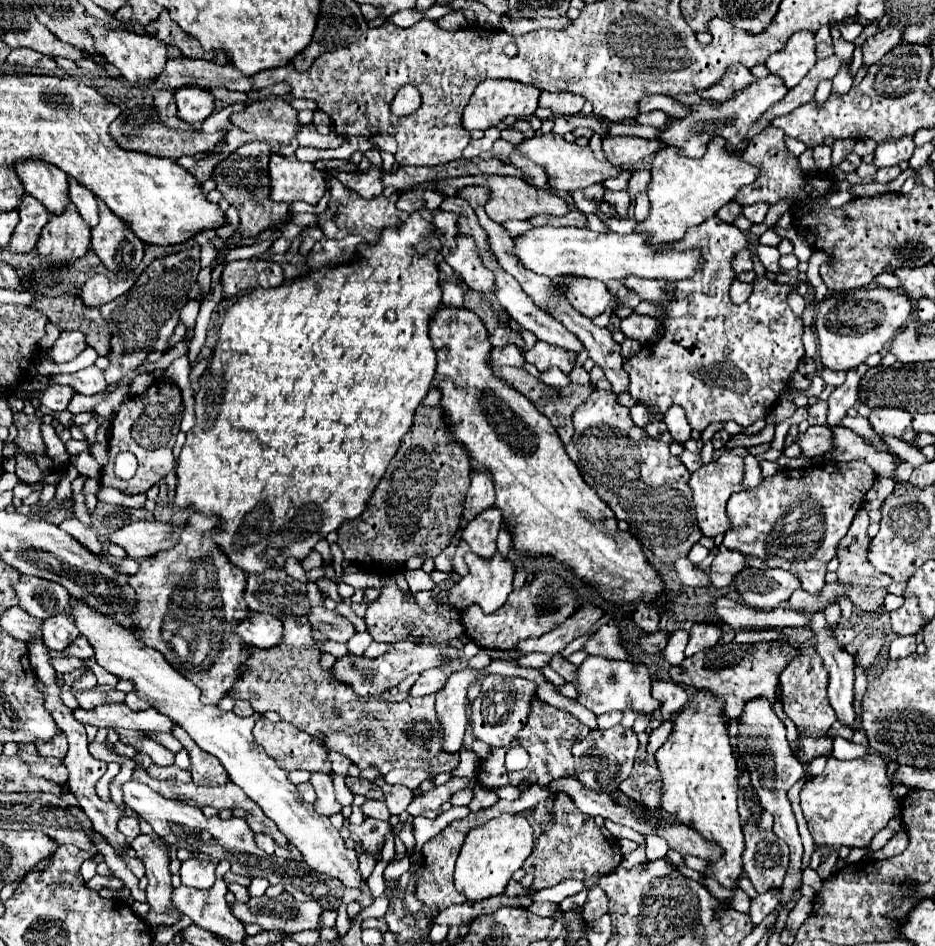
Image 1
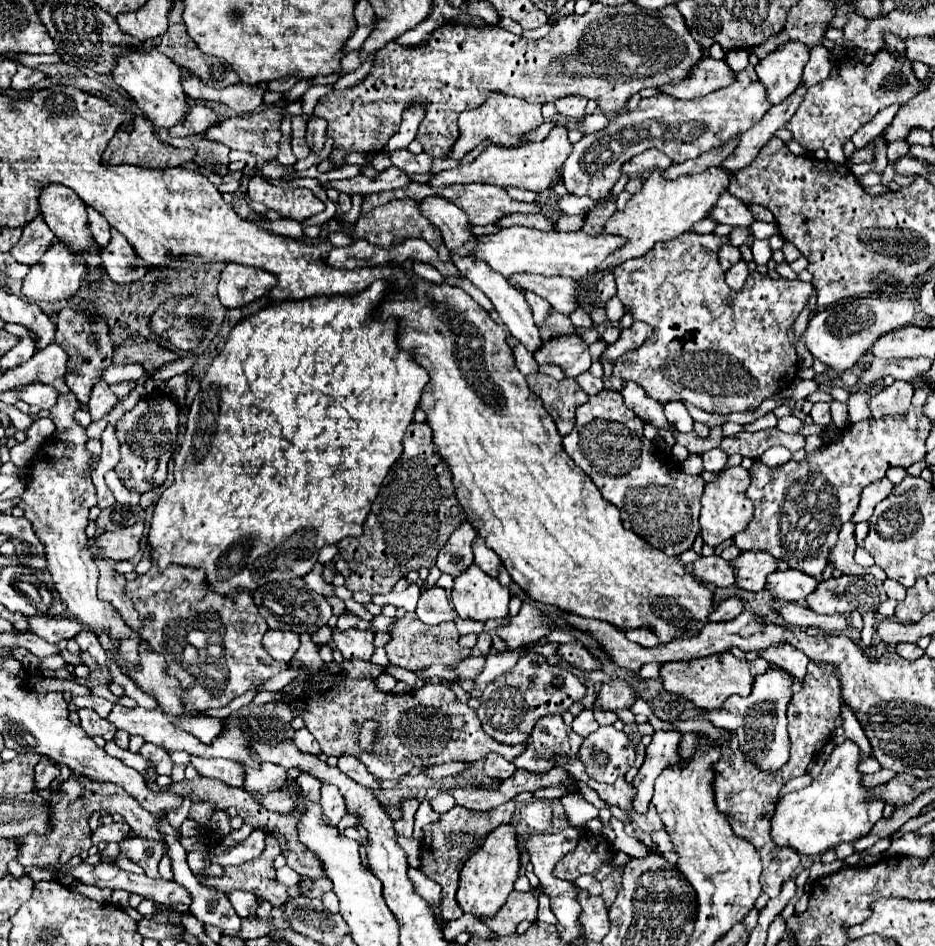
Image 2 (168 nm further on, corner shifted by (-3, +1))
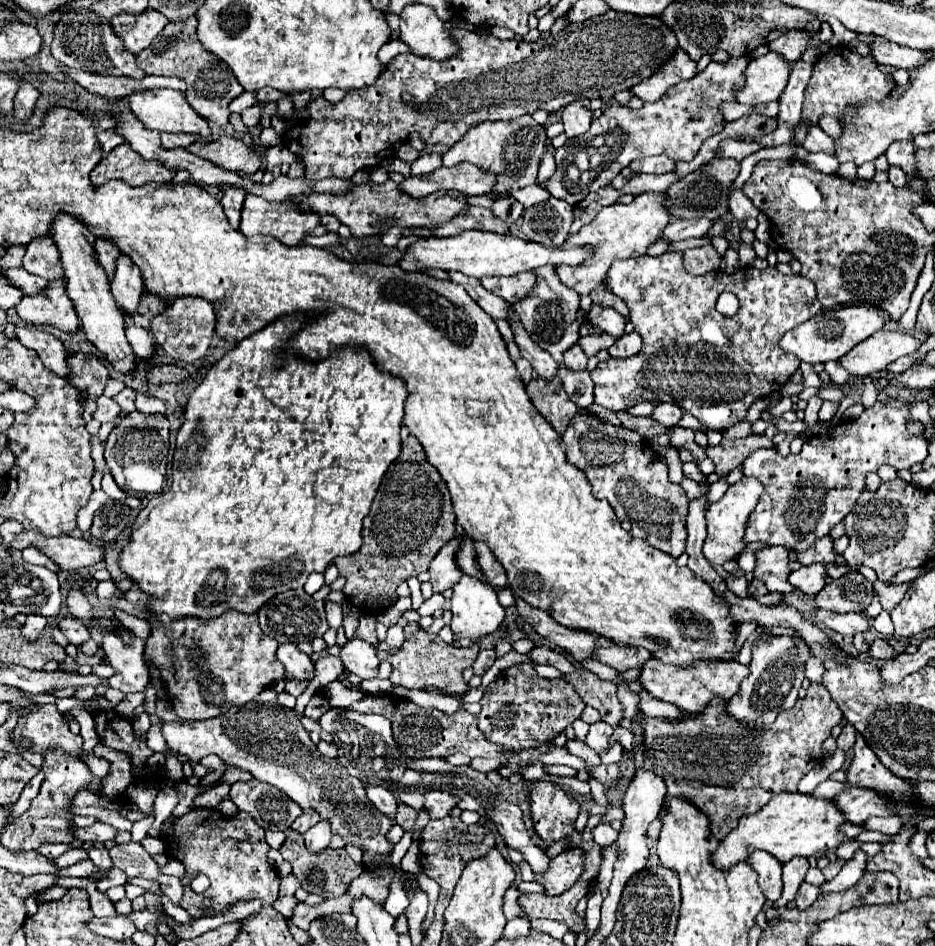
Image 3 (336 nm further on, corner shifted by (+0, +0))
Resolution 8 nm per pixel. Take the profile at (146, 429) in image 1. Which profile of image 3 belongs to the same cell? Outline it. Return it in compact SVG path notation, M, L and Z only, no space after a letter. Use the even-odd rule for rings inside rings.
M134 410L128 414L108 436L106 440L106 466L110 468L116 484L134 496L156 494L164 486L166 476L166 456L170 450L170 424L164 414L144 414Z

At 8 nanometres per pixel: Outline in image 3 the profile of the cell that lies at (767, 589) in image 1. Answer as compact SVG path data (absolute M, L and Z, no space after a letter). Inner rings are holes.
M822 564L814 566L802 566L800 570L794 570L790 574L790 584L810 596L816 596L824 588L824 578L826 578L826 568Z

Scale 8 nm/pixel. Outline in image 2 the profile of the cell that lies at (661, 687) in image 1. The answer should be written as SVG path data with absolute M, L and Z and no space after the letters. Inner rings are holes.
M655 731L653 741L647 747L645 763L641 765L639 773L633 779L635 797L633 797L633 809L637 813L647 813L651 797L653 797L653 783L663 773L663 769L677 765L677 745L679 745L681 733L679 731Z

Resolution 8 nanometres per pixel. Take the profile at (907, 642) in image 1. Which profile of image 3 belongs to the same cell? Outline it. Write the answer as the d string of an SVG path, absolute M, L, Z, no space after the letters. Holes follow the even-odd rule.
M874 640L872 644L870 644L870 654L874 656L874 658L878 658L878 660L890 660L890 658L894 658L894 648L890 646L890 642L886 642L886 640Z

